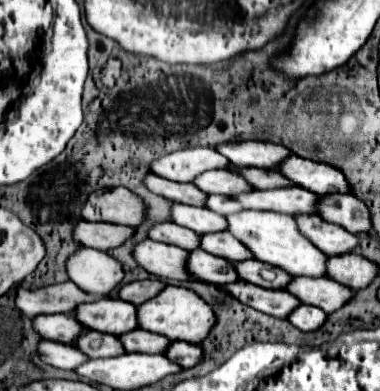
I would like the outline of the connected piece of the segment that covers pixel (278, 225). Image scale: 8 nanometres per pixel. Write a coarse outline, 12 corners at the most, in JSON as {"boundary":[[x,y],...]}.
{"boundary":[[238,211],[228,233],[262,263],[324,277],[290,215]]}

